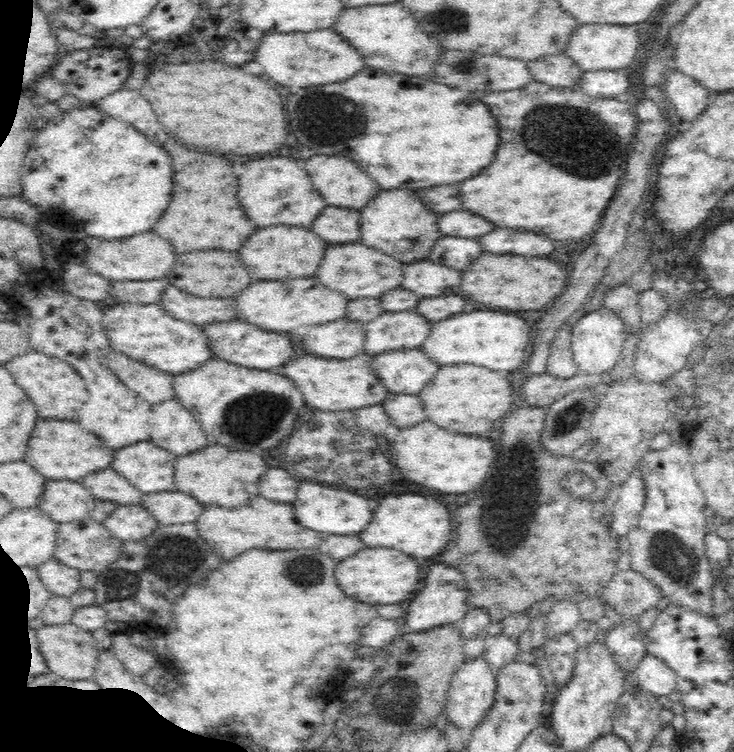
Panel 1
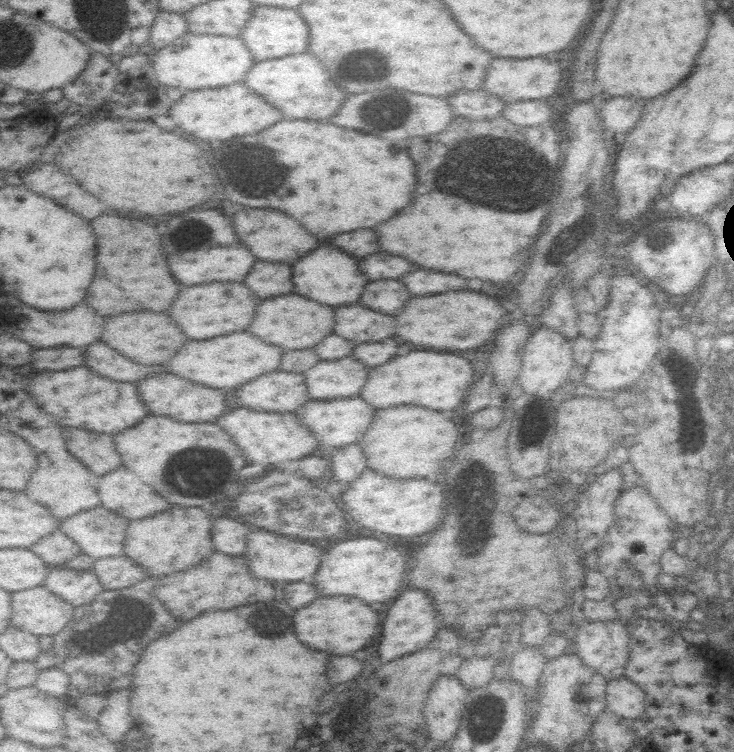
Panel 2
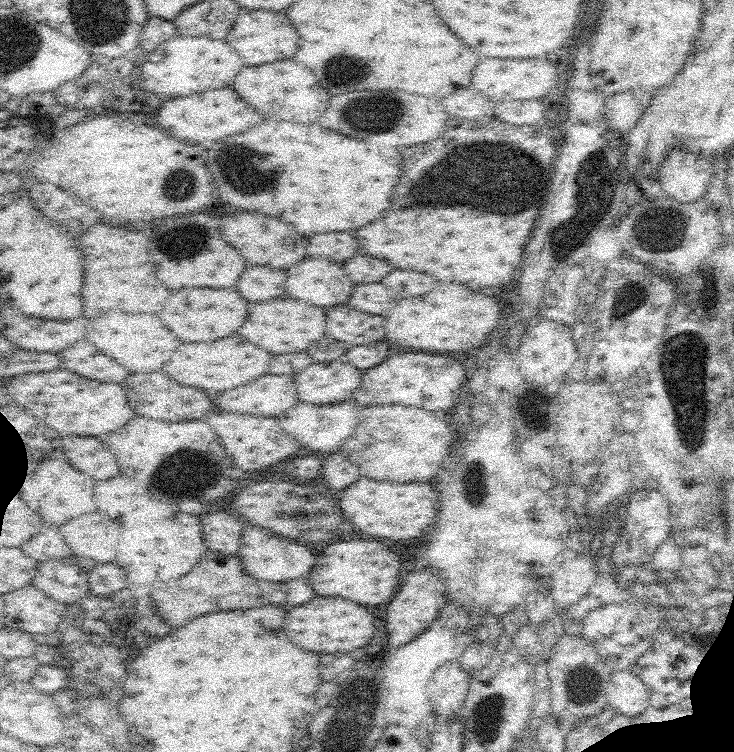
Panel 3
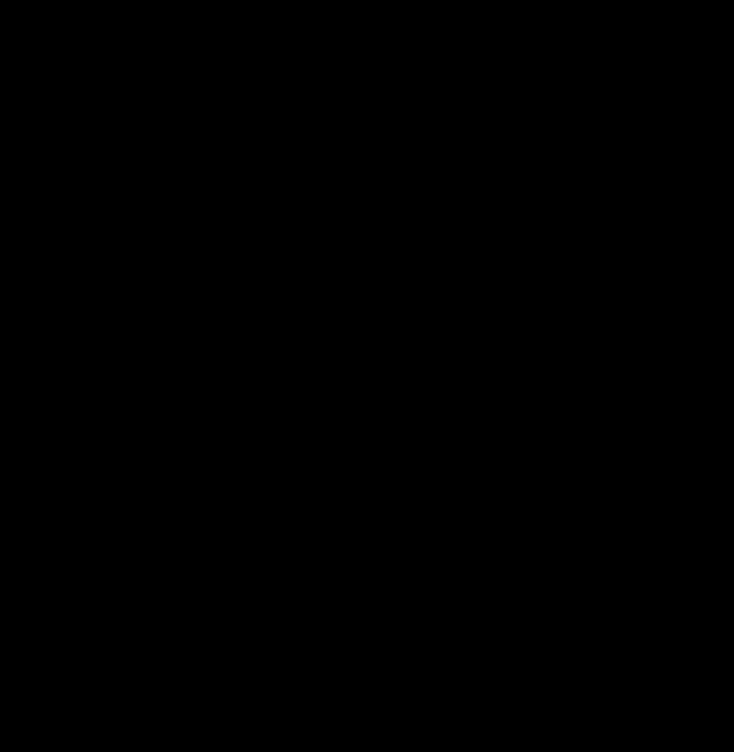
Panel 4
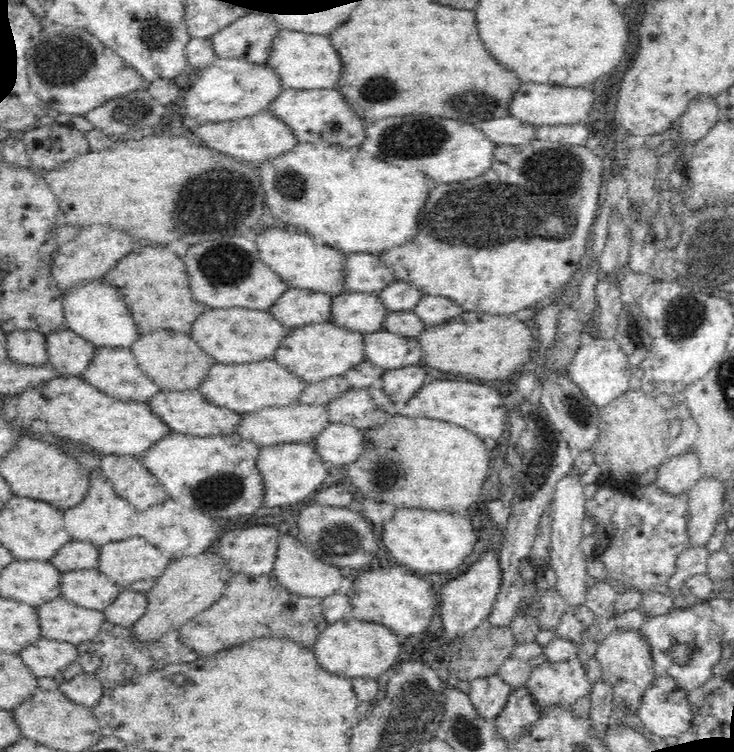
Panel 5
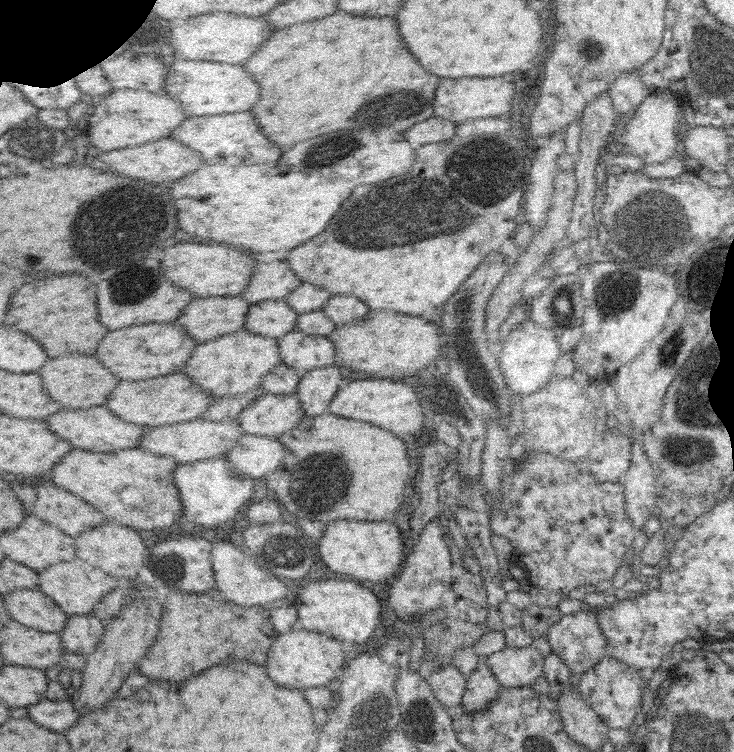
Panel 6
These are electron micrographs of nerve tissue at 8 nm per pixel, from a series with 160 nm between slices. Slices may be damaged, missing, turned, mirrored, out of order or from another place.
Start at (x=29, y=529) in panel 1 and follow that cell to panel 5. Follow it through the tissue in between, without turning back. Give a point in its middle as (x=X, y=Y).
(x=5, y=625)

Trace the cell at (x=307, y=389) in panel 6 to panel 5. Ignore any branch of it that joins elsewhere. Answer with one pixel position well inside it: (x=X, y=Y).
(x=401, y=385)

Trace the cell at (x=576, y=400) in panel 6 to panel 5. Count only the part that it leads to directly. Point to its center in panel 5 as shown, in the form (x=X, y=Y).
(x=635, y=429)

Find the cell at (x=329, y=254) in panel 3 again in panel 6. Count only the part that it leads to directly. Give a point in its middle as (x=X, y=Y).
(x=274, y=280)

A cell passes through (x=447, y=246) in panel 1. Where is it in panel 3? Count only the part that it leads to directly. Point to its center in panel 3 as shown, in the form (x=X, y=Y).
(x=372, y=299)

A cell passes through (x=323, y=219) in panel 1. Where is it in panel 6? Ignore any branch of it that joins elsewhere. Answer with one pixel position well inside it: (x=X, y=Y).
(x=209, y=318)

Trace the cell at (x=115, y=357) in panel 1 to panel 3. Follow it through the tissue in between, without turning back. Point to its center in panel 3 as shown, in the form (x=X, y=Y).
(x=88, y=455)

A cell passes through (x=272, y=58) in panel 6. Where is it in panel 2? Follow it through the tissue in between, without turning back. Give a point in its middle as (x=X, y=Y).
(x=377, y=15)

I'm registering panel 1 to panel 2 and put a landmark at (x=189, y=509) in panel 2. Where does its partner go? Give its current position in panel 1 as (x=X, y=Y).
(x=233, y=453)

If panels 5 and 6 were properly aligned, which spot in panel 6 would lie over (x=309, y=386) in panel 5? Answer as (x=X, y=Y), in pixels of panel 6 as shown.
(x=238, y=395)

